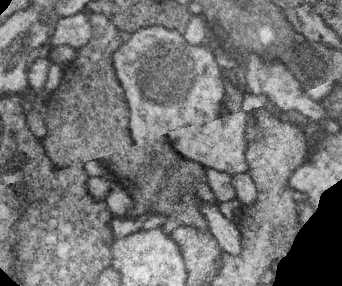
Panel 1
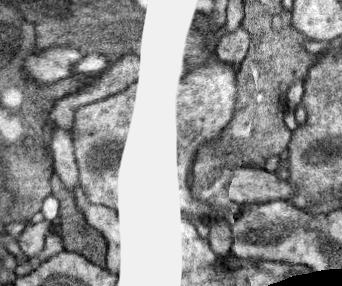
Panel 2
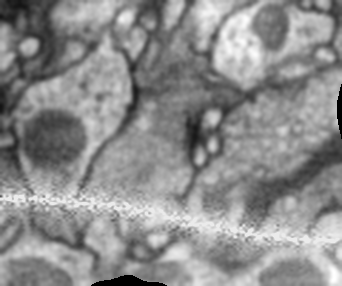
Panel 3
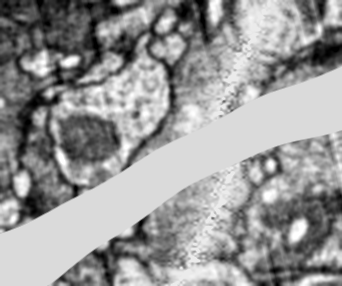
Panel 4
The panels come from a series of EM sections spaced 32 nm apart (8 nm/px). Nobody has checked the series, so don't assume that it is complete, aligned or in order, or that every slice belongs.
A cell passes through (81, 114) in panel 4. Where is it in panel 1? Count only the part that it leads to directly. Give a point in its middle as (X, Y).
(174, 90)

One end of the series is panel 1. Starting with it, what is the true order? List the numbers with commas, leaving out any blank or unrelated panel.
1, 3, 4, 2

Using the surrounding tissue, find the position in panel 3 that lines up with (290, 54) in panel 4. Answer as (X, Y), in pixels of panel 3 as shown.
(249, 82)

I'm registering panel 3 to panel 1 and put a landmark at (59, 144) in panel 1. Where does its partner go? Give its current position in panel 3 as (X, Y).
(174, 181)

